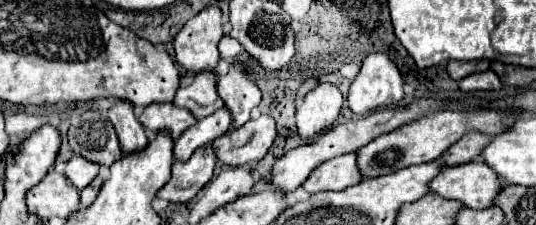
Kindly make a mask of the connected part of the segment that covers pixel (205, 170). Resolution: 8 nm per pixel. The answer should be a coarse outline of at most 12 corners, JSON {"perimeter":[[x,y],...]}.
{"perimeter":[[212,147],[190,161],[174,161],[172,179],[158,191],[170,203],[188,203],[212,179]]}

